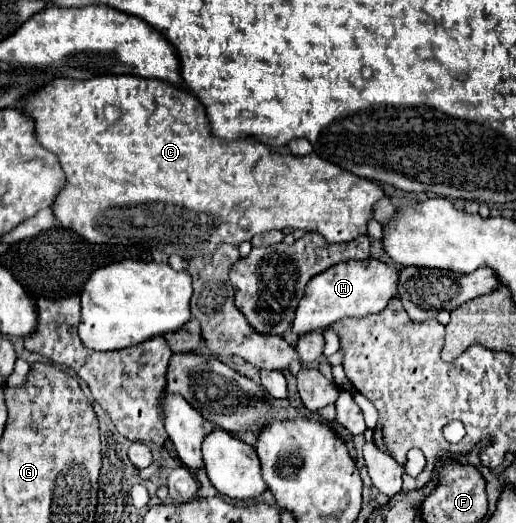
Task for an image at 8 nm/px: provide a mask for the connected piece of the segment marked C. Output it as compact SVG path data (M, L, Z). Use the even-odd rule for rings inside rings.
M110 74L110 76L92 78L92 80L56 78L54 82L46 84L38 92L30 94L26 98L22 110L36 120L38 142L58 156L62 170L66 172L66 178L68 178L68 188L64 188L62 194L58 194L56 202L54 202L54 216L58 218L58 222L64 228L72 228L74 232L78 232L84 240L88 240L92 244L126 244L126 246L130 246L130 244L144 242L144 246L148 246L150 250L156 248L160 252L166 252L168 256L178 254L186 260L192 260L198 254L212 254L220 244L240 246L242 242L252 240L256 234L262 234L268 230L284 230L284 228L318 232L326 238L326 242L350 242L350 240L366 234L368 222L374 218L374 204L384 196L384 190L380 188L380 184L370 182L368 178L358 178L358 176L342 170L340 166L334 166L334 164L326 162L324 158L318 158L316 154L308 154L308 156L278 154L278 152L272 152L268 146L262 146L262 142L258 142L256 138L240 138L238 142L216 140L210 134L204 108L194 98L194 94L190 94L186 88L178 88L170 82L156 80L156 78L140 78L140 76L128 76L128 74L126 76L124 74L122 76ZM108 104L122 110L120 120L114 124L106 122L106 118L104 118L104 106L108 106Z

